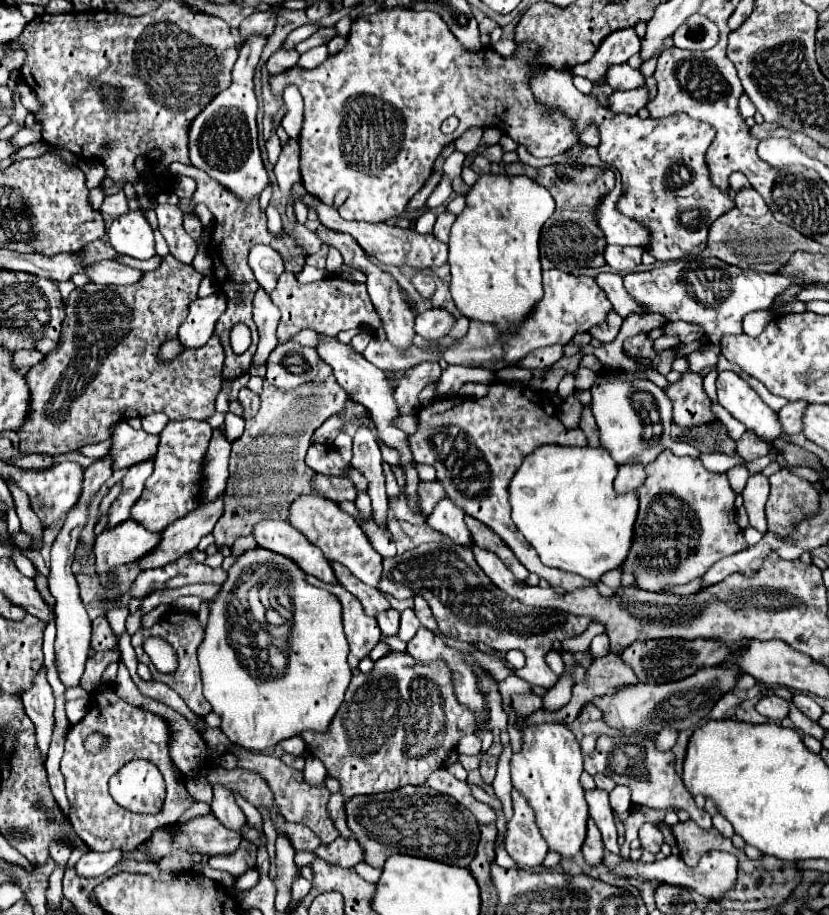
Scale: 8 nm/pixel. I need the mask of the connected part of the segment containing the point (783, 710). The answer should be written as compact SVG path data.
M771 694L771 696L761 698L757 702L755 710L769 720L783 720L783 718L789 716L789 700L783 700L783 698Z

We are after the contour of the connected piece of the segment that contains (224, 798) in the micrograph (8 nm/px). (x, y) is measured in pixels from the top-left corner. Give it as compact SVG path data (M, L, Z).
M213 784L211 810L213 810L215 818L219 822L223 822L231 830L237 830L239 832L239 828L247 824L247 818L241 812L241 808L235 804L233 794L225 786L221 786L221 784Z

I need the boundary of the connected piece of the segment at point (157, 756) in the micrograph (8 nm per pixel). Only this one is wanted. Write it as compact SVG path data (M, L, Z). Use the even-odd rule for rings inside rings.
M109 688L107 692L93 694L91 702L93 704L91 704L89 714L79 724L71 726L71 732L67 732L65 736L65 754L61 758L61 774L65 778L65 790L67 790L67 798L71 806L69 820L79 840L93 852L123 848L123 844L127 844L127 848L135 848L135 844L141 844L147 838L151 838L153 830L175 824L179 816L193 804L193 798L189 796L185 786L179 784L175 778L175 770L171 766L171 756L169 756L169 744L167 744L169 726L161 716L123 702L113 688ZM95 732L105 736L107 744L101 746L101 750L97 752L89 752L85 748L85 740L89 734L95 734ZM135 758L153 762L165 778L165 788L167 788L165 806L167 808L161 808L153 816L133 814L119 808L119 804L115 804L115 800L111 798L107 790L109 778L121 766L125 766L127 762Z

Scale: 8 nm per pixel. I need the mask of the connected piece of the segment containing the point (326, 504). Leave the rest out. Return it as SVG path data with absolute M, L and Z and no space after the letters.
M301 496L291 506L291 526L297 528L311 544L321 548L325 558L347 566L353 572L353 576L357 576L361 582L377 586L379 576L383 572L381 556L371 548L367 536L357 526L357 522L349 514L345 514L337 504L333 504L331 500L323 500L319 496Z

